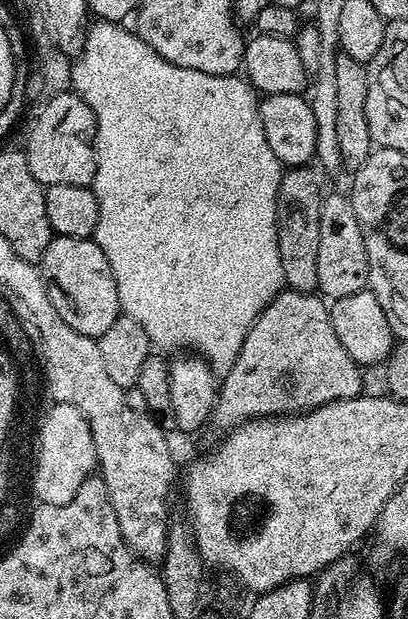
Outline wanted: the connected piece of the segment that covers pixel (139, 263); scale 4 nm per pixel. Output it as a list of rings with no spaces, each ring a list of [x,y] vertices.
[[[92,21],[87,32],[87,39],[83,45],[83,52],[74,65],[70,67],[70,89],[79,94],[85,100],[85,104],[89,104],[89,108],[93,108],[93,116],[95,117],[95,181],[93,189],[97,196],[99,223],[93,237],[95,243],[101,248],[101,252],[105,252],[105,260],[109,260],[109,268],[113,268],[113,280],[117,280],[117,300],[119,301],[120,311],[126,317],[137,320],[137,324],[141,324],[141,328],[145,328],[145,336],[149,336],[152,347],[159,352],[168,352],[167,350],[179,350],[182,346],[188,346],[191,349],[188,351],[194,352],[198,357],[202,358],[217,376],[224,376],[229,372],[229,368],[233,368],[233,364],[241,352],[241,344],[245,344],[245,336],[249,336],[249,328],[253,328],[257,316],[261,316],[264,308],[274,300],[279,291],[284,289],[285,286],[283,273],[281,272],[281,252],[277,248],[277,232],[279,231],[277,196],[279,195],[279,185],[283,179],[285,167],[282,162],[277,160],[277,156],[273,156],[273,148],[269,148],[269,140],[265,140],[265,128],[261,126],[257,94],[250,81],[239,76],[220,76],[209,72],[197,72],[193,68],[181,68],[169,64],[169,60],[165,60],[157,52],[153,52],[153,48],[149,48],[149,44],[145,44],[145,40],[141,40],[134,29],[126,30],[125,27],[126,25],[118,22]]]

